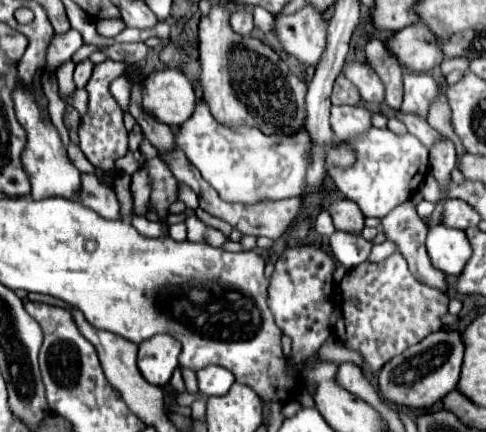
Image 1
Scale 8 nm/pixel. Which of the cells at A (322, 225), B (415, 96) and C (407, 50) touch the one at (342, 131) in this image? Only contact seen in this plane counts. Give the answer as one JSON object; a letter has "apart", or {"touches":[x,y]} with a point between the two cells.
{"A":"apart","B":"apart","C":"apart"}

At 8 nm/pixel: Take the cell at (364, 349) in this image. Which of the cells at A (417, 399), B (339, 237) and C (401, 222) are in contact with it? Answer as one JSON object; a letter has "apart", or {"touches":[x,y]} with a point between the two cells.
{"A":{"touches":[407,348]},"B":{"touches":[357,264]},"C":{"touches":[417,277]}}

